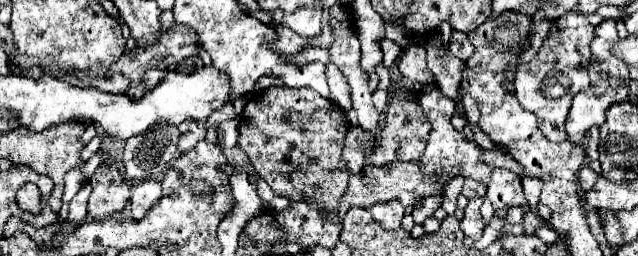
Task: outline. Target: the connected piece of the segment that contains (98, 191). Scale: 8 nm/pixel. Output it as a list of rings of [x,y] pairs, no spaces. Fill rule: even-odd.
[[[115,160],[105,162],[91,176],[91,198],[89,198],[89,216],[93,220],[109,218],[115,212],[121,212],[129,200],[129,186],[121,176]]]

